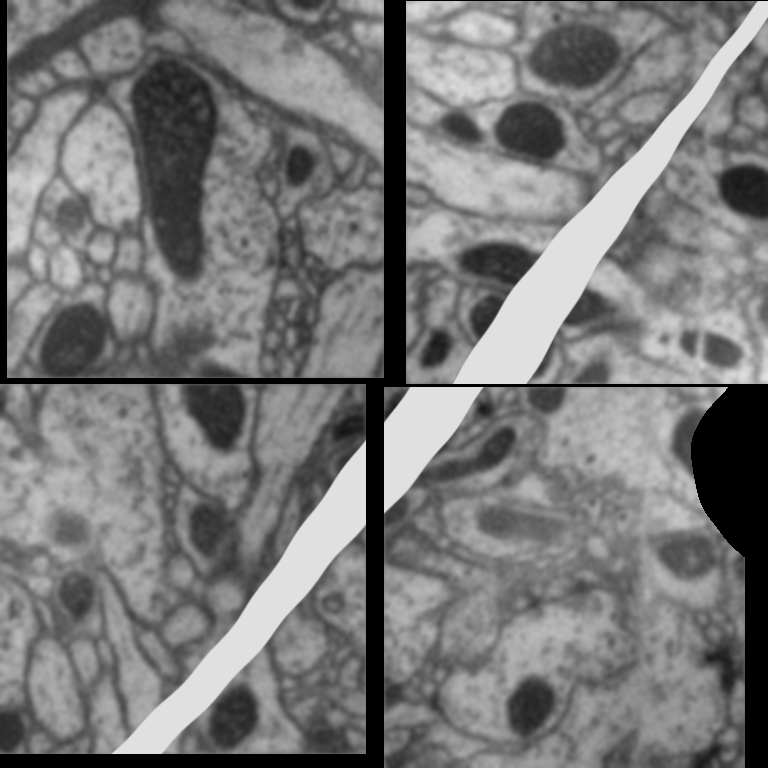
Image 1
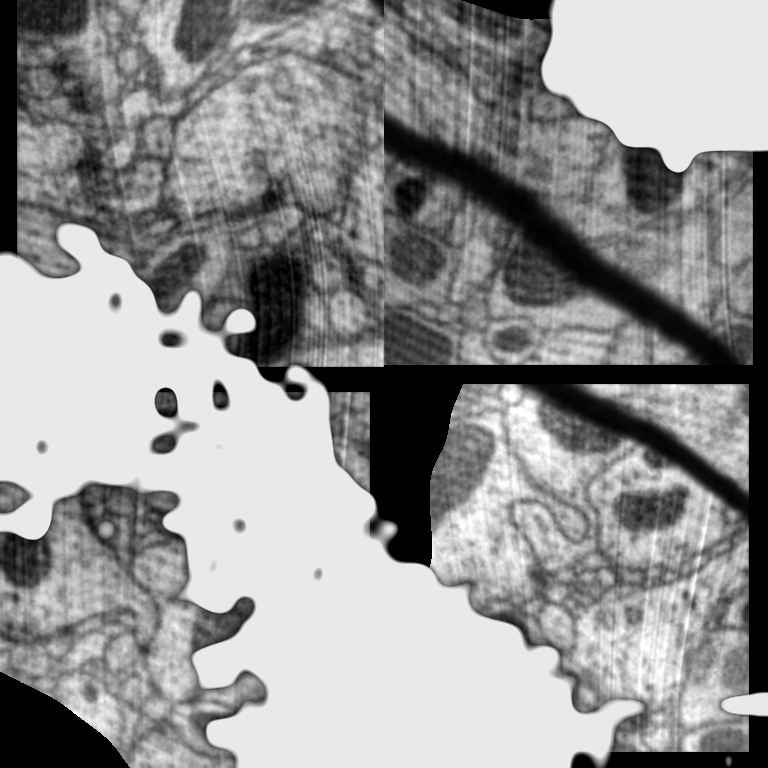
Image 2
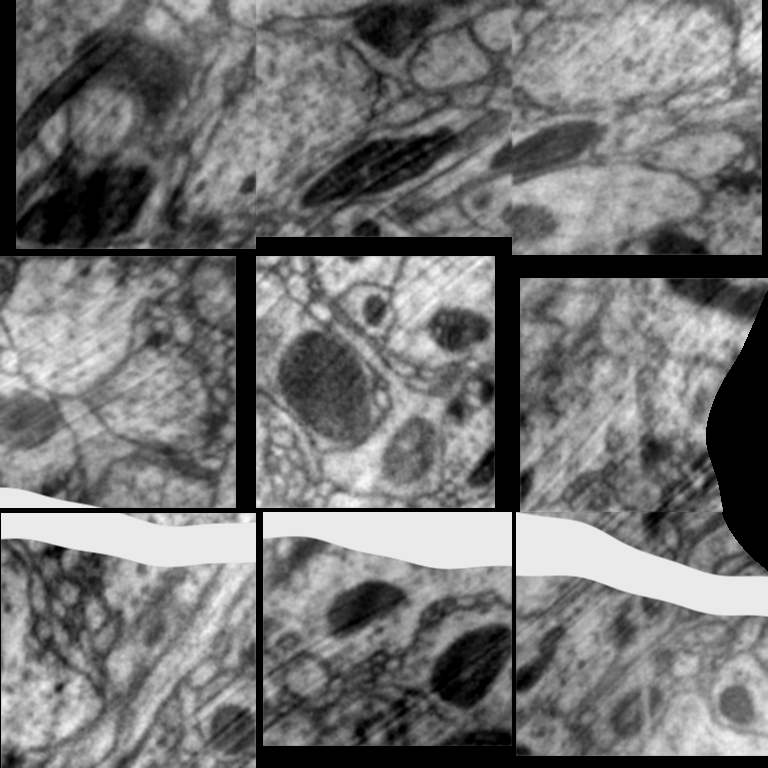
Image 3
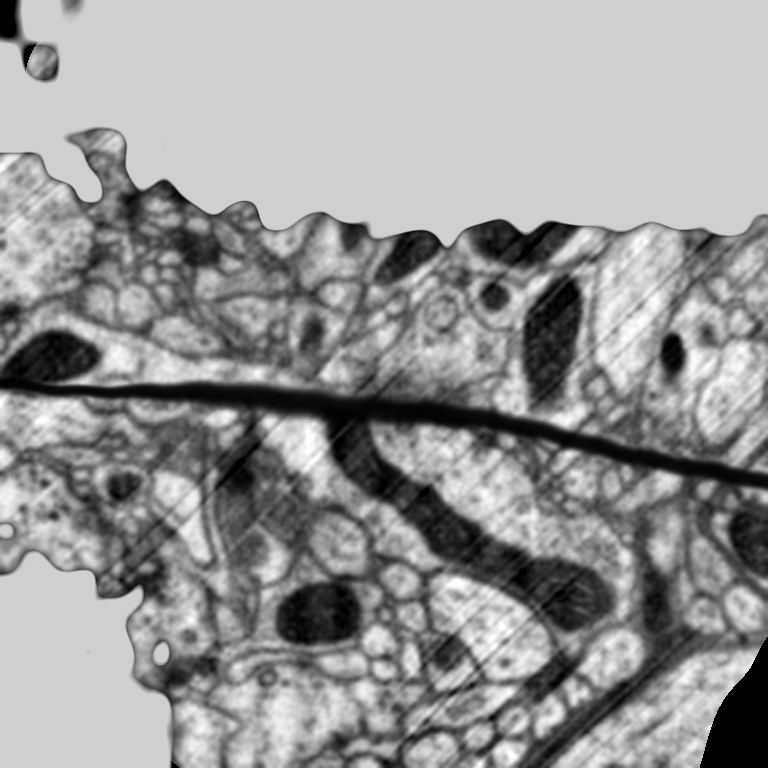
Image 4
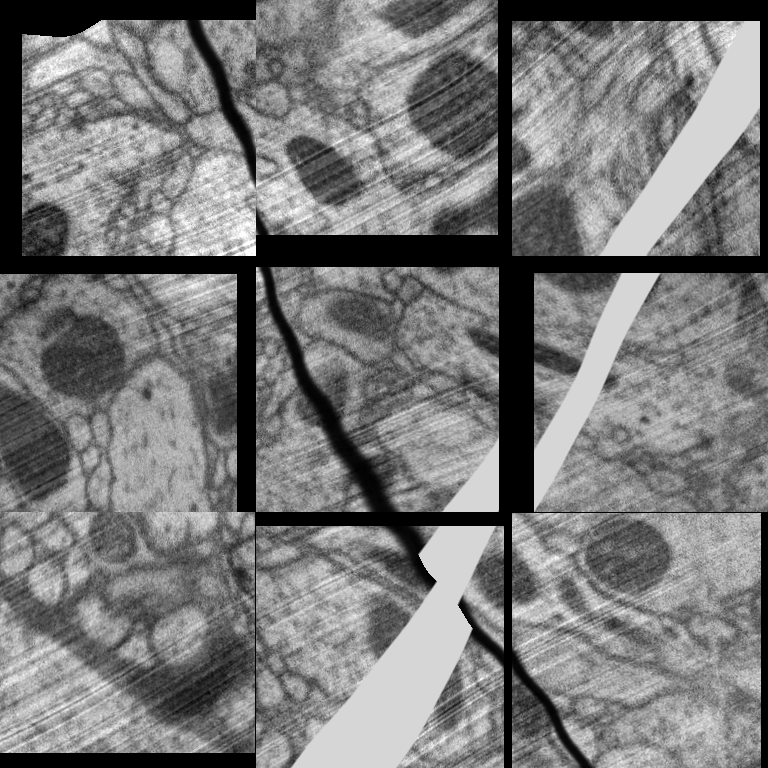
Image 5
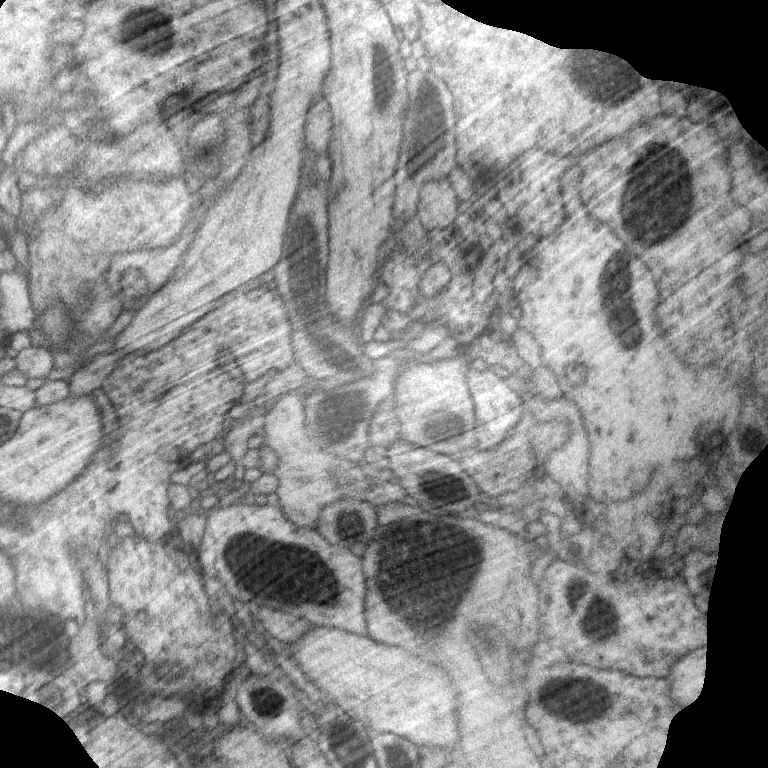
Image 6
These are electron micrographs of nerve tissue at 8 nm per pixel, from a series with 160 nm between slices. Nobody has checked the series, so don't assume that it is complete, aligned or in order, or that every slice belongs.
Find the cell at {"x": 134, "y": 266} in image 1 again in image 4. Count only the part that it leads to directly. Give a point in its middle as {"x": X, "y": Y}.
{"x": 401, "y": 583}

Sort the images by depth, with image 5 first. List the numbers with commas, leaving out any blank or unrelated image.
5, 3, 2, 6, 4, 1

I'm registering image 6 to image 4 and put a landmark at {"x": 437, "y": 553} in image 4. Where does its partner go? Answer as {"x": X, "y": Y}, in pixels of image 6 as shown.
{"x": 98, "y": 437}

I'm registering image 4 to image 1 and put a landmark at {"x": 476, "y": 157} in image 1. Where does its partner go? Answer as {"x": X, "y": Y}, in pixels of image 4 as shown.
{"x": 657, "y": 358}

